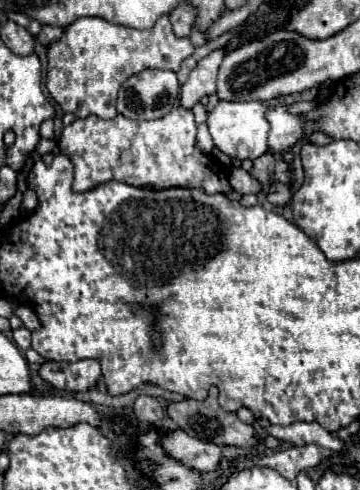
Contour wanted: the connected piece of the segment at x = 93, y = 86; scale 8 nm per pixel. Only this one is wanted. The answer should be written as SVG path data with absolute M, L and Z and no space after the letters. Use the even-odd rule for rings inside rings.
M161 16L153 28L137 30L111 24L103 18L79 18L65 28L61 40L47 46L47 90L53 100L77 118L91 114L113 118L119 86L133 74L147 68L177 72L181 62L195 52L189 38L177 38L171 30L169 16Z

